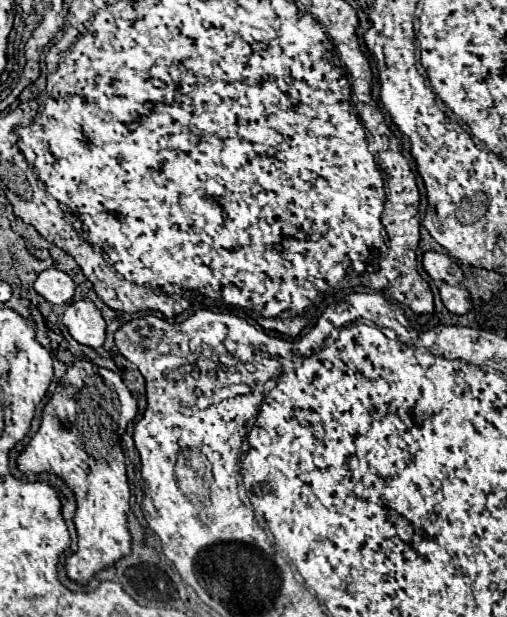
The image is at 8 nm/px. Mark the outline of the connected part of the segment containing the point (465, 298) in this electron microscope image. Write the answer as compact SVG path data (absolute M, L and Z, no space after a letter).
M443 283L439 287L439 293L441 293L441 299L443 299L443 305L455 313L455 315L465 315L469 309L471 309L471 297L469 297L469 291L463 287L463 285L447 285Z

